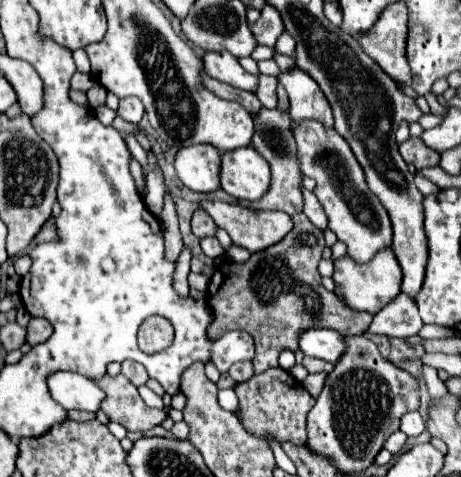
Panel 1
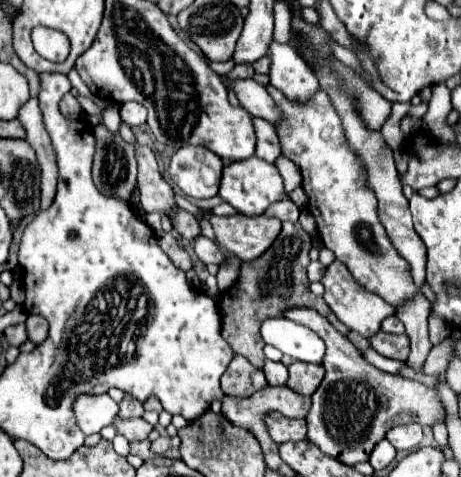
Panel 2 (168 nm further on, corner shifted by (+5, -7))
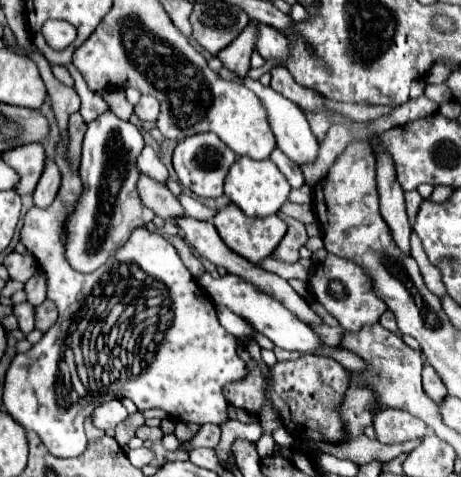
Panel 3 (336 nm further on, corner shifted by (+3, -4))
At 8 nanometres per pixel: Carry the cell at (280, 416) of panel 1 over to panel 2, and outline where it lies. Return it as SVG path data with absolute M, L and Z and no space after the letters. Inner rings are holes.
M274 411L274 413L266 415L266 425L268 425L270 437L276 443L306 439L306 421L304 419L288 419L282 413Z

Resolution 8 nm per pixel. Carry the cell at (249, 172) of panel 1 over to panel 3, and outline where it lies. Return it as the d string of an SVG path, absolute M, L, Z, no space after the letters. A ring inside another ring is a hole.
M238 158L224 184L224 194L250 218L264 218L270 214L276 214L278 208L288 200L290 184L286 184L286 178L282 172L278 172L278 166L272 160L252 160L252 158Z

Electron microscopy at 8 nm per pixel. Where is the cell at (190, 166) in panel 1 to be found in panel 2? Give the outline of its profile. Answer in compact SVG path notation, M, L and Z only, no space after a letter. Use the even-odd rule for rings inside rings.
M180 147L168 167L172 181L184 195L194 199L210 199L218 195L222 177L222 159L206 147Z

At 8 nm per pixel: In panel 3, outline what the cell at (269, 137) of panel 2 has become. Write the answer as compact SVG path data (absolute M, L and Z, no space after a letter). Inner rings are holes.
M274 148L274 154L270 154L270 160L280 168L280 172L286 176L292 188L300 188L304 184L304 176L300 172L300 166L294 164L282 150Z

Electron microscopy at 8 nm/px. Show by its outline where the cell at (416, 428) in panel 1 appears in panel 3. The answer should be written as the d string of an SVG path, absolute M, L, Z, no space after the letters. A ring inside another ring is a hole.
M384 408L376 412L374 430L378 442L382 444L402 444L406 440L420 438L428 432L422 420L404 410L394 410L394 408Z

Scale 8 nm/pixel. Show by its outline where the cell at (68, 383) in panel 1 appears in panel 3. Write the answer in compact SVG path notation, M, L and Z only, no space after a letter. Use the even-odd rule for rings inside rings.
M110 400L110 402L94 408L92 424L100 430L108 430L108 428L116 428L116 424L122 422L126 416L128 416L128 412L122 406L122 402L120 400Z

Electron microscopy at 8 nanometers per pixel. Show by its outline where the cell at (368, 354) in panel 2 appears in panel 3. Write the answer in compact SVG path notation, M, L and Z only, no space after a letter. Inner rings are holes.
M204 272L198 278L200 286L208 292L208 296L214 300L214 304L224 304L228 306L232 312L236 312L238 316L242 316L244 320L250 320L250 324L264 336L268 336L278 348L284 350L296 350L300 354L308 354L308 352L318 352L322 348L326 348L326 344L320 340L320 336L302 320L298 320L292 312L288 312L282 304L278 304L278 300L272 300L272 296L262 294L256 286L240 280L238 276L226 274L222 278L212 278L210 272Z

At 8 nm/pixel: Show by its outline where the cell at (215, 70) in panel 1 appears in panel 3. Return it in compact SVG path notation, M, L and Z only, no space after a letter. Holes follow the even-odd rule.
M244 78L244 86L246 86L248 90L252 90L252 92L260 98L262 106L266 108L270 128L272 128L272 132L274 132L274 136L276 136L276 146L278 146L290 160L294 160L296 164L312 162L312 160L316 158L316 152L318 152L318 140L316 140L314 132L310 130L304 112L302 112L294 102L290 102L290 100L286 100L284 96L280 96L278 92L274 92L270 86L268 86L268 88L262 86L258 80L248 80L248 78Z

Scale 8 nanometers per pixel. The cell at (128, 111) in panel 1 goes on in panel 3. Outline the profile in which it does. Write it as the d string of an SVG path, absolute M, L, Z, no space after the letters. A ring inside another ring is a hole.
M142 96L140 102L134 106L134 114L136 114L142 122L146 122L146 120L154 122L154 120L158 118L158 112L160 112L160 104L158 104L158 100L152 98L152 96Z

